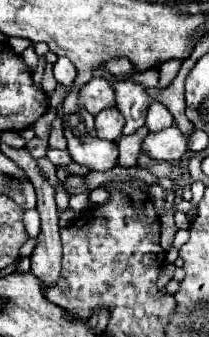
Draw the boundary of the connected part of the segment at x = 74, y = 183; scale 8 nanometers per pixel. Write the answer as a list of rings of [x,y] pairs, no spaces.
[[[68,176],[68,178],[66,178],[66,186],[68,186],[68,193],[70,195],[87,191],[83,177],[84,176]]]

